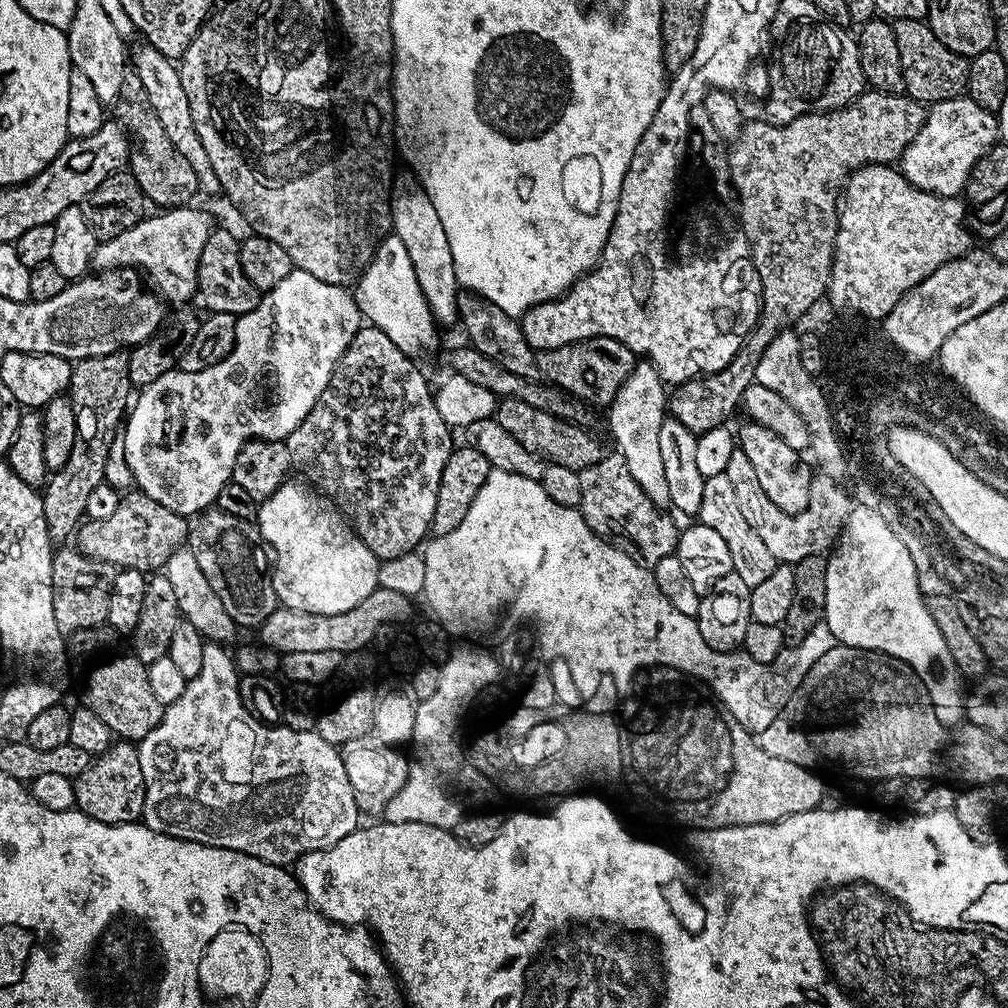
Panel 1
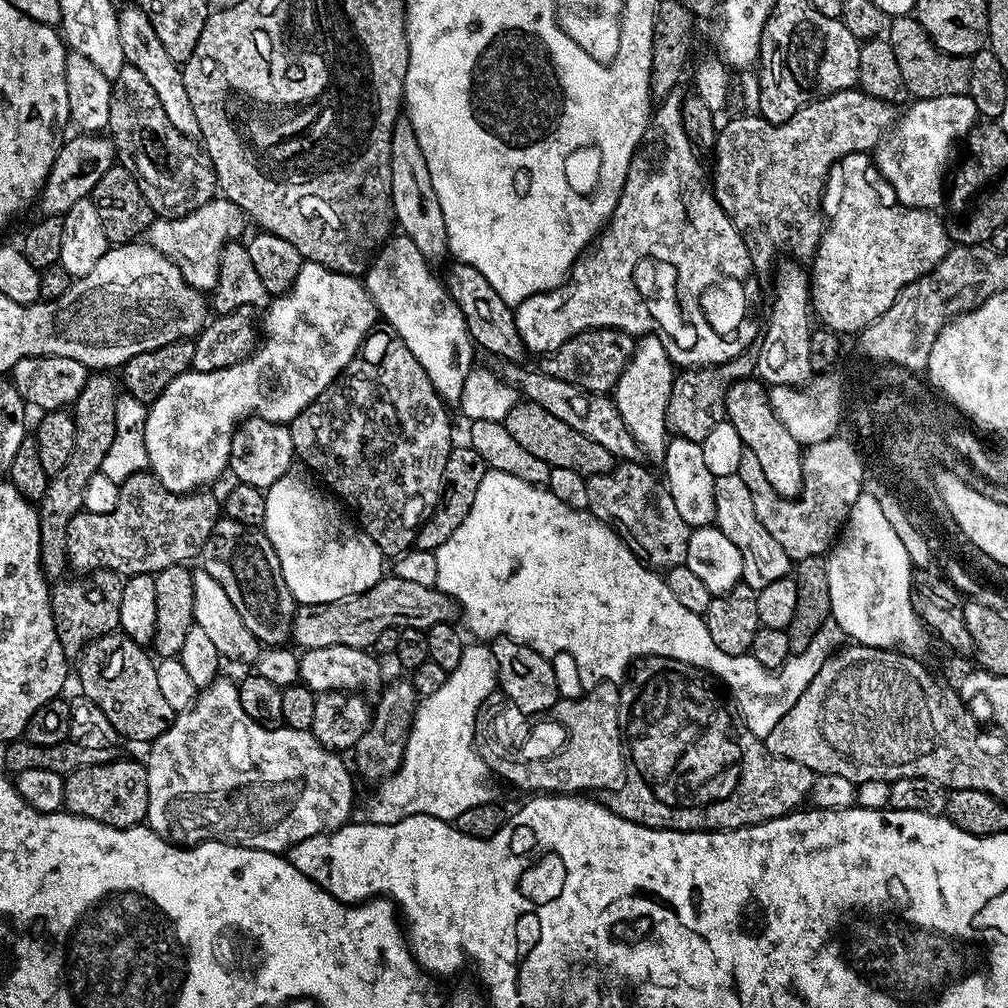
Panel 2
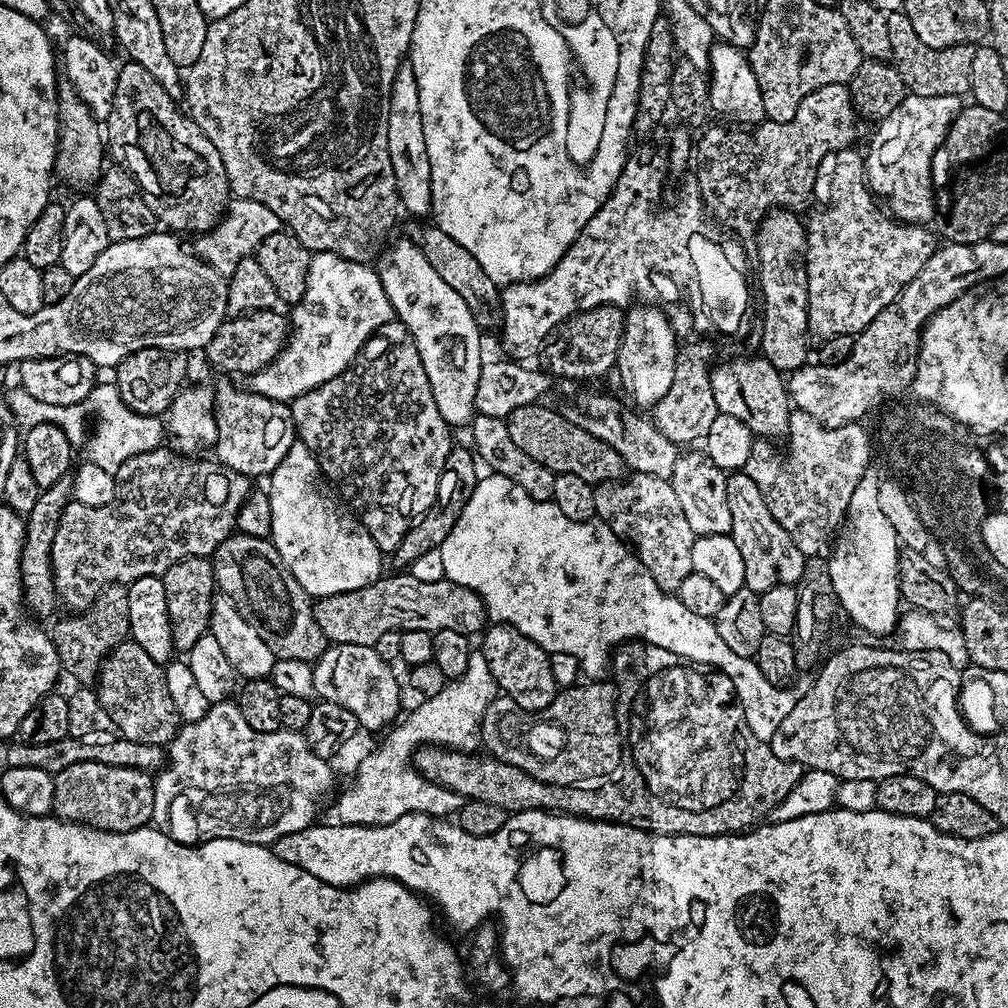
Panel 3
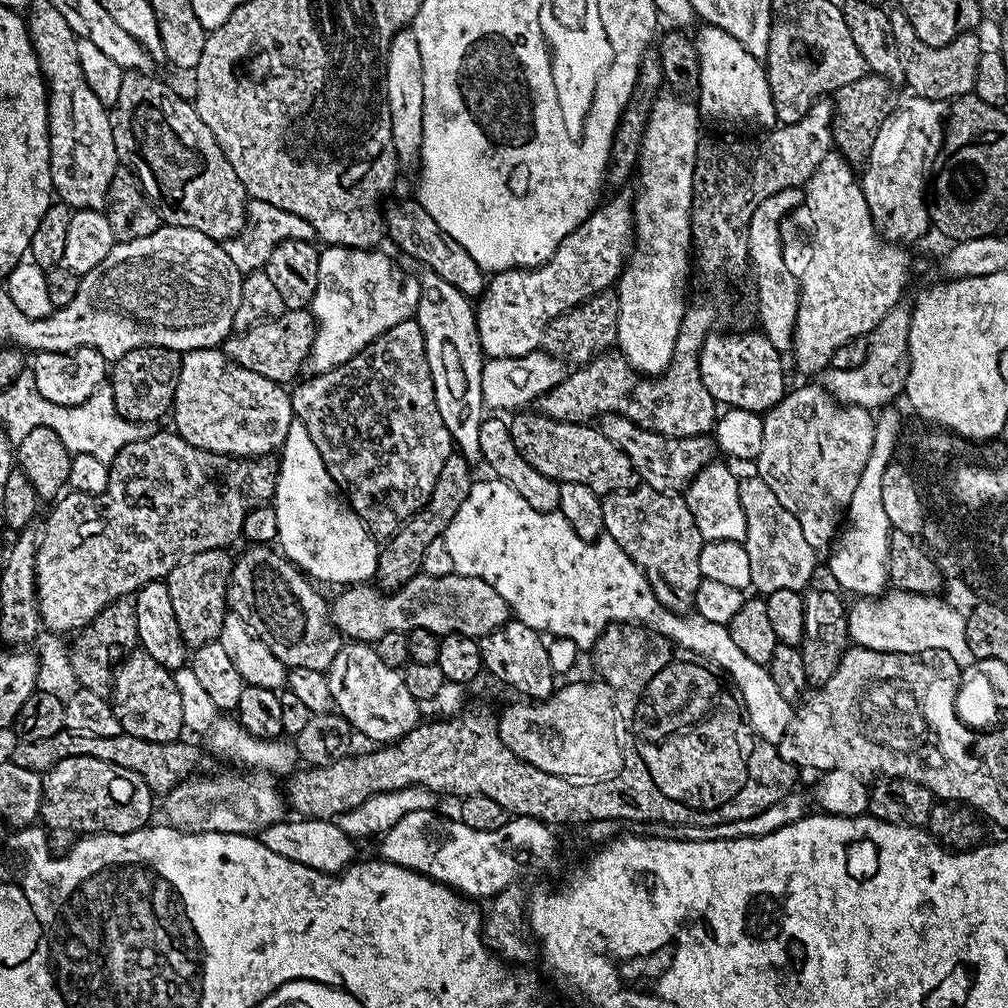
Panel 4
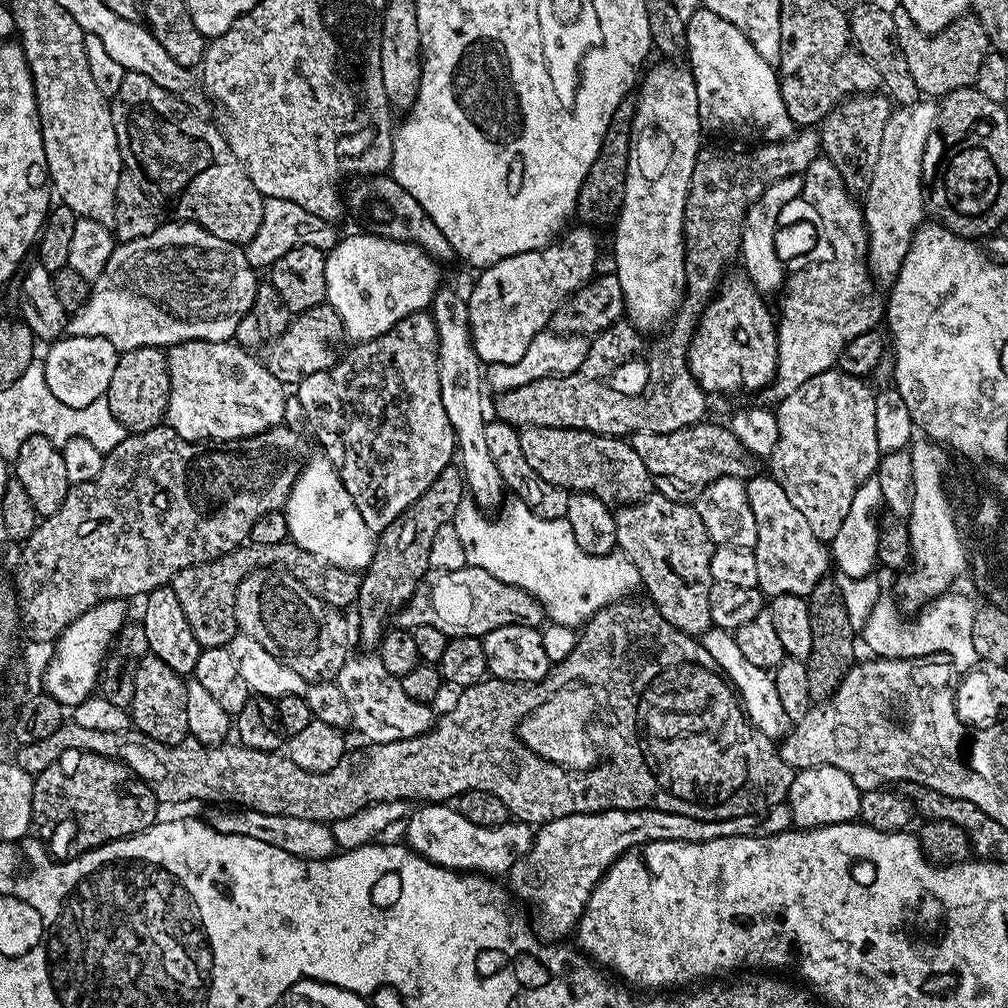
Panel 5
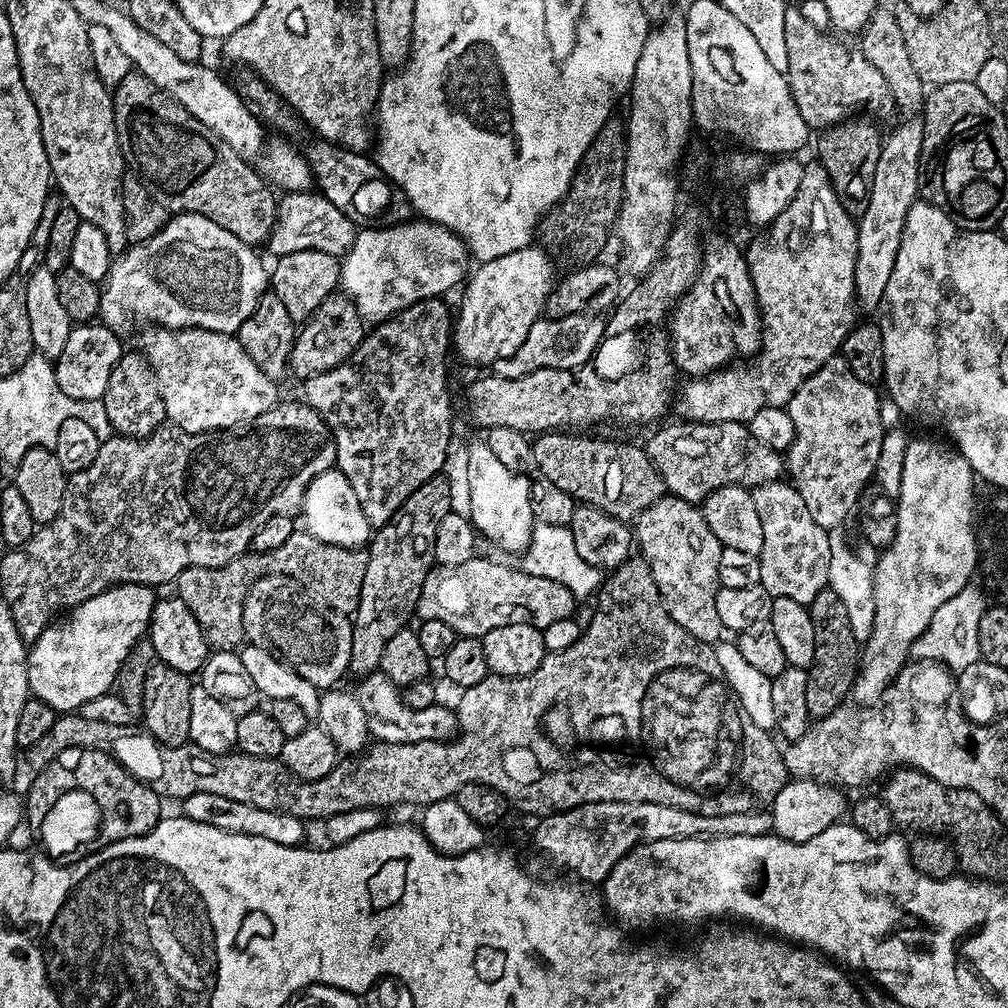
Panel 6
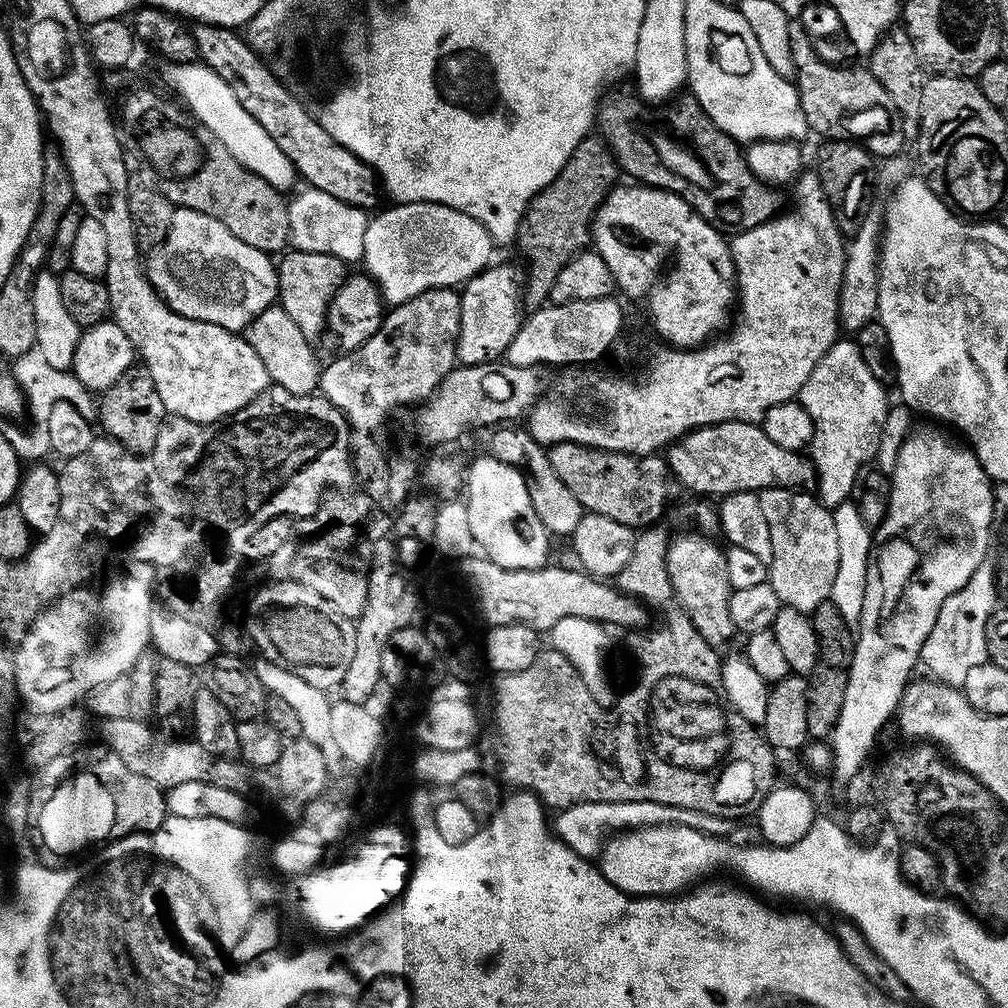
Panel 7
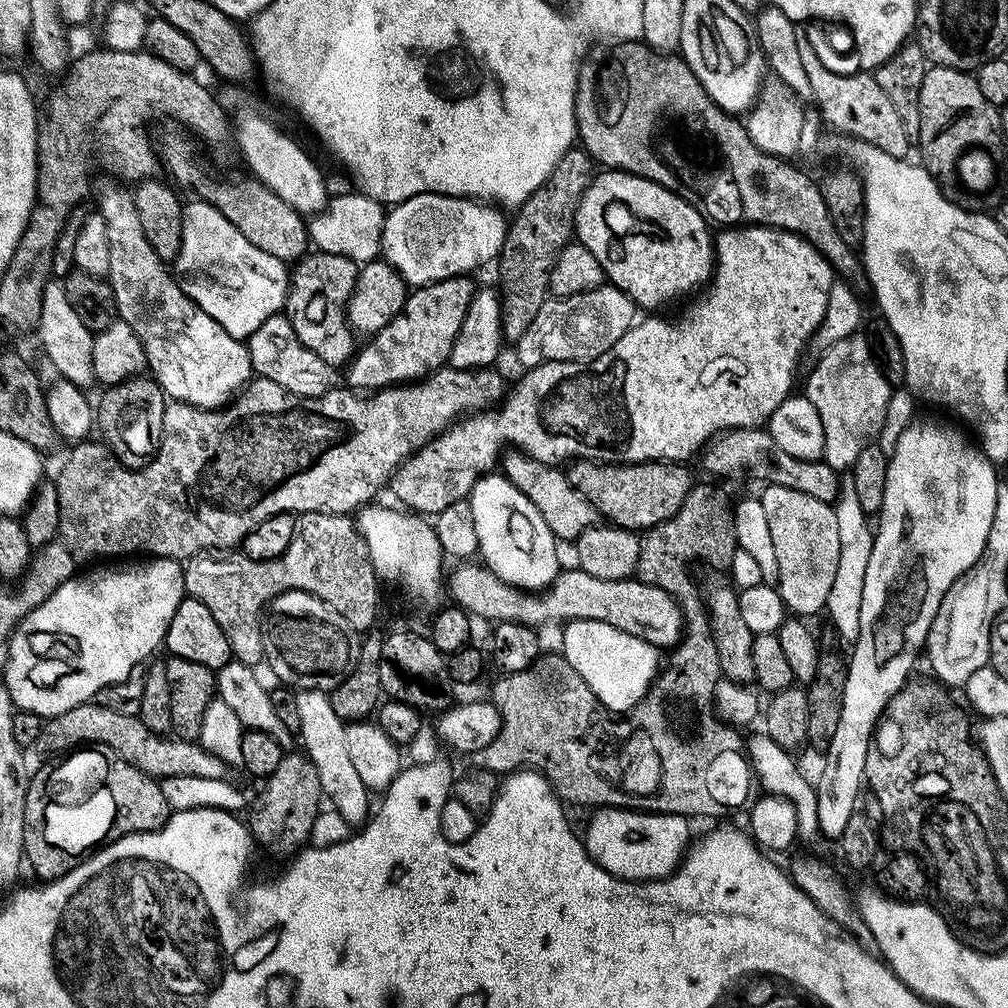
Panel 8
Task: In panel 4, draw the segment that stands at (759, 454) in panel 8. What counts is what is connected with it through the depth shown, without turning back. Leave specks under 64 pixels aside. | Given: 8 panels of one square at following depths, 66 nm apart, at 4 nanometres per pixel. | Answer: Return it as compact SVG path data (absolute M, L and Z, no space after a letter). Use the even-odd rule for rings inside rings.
M607 412L599 417L600 432L623 450L631 460L633 471L647 487L659 492L673 493L683 491L690 479L701 469L713 463L718 449L715 439L708 434L703 436L668 436L637 426L634 422L616 412Z

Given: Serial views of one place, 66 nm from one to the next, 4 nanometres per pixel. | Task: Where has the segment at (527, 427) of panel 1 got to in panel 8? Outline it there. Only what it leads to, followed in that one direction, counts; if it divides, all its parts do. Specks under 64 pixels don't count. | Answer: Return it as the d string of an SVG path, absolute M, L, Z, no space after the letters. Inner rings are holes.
M575 459L567 465L570 486L595 506L605 521L617 528L647 530L678 514L678 506L694 485L685 465L670 460L647 460L641 464L601 464L595 460Z

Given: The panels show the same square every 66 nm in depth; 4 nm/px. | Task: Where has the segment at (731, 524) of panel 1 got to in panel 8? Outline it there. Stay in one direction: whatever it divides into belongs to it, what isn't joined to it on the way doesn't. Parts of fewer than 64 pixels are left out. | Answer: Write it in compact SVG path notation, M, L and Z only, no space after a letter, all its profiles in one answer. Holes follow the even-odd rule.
M768 484L758 499L766 510L766 519L770 526L770 539L774 542L774 554L778 558L778 578L775 587L780 593L785 609L800 618L809 618L815 612L823 613L827 606L830 586L838 567L838 518L832 504L818 501L799 490L787 489L786 486Z

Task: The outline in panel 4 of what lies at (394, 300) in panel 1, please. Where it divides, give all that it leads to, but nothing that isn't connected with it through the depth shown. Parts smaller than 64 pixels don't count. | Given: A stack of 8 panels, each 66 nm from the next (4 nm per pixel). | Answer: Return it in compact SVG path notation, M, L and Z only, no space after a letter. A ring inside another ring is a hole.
M425 271L423 275L424 280L419 281L420 301L416 304L414 319L426 342L438 414L442 414L442 422L446 422L459 455L476 462L480 460L478 432L486 419L482 398L482 366L486 357L476 329L476 310L469 297L450 286L450 282L438 278L438 274Z

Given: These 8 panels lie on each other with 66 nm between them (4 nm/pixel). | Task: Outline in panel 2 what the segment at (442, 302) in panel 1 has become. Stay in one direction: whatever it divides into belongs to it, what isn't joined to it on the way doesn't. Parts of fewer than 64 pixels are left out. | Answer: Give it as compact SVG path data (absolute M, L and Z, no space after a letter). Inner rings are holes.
M406 118L397 120L390 142L390 194L399 231L412 239L424 259L435 262L447 257L446 218L442 218L442 206L438 206L438 194L434 194L434 182L430 182L430 166L426 166L422 146L418 146L418 138Z

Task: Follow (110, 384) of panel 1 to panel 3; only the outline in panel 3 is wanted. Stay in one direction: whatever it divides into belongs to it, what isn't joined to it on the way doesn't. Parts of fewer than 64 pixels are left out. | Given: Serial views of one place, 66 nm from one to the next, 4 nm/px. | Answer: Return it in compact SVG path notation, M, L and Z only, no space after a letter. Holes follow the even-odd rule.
M66 475L58 482L54 482L54 486L41 491L34 510L30 510L30 514L26 517L24 545L20 555L20 574L18 579L26 601L27 611L41 621L48 619L48 621L51 621L57 615L58 597L56 587L53 584L52 547L54 546L54 534L58 532L58 522L62 518L62 510L71 500L72 477L71 475Z

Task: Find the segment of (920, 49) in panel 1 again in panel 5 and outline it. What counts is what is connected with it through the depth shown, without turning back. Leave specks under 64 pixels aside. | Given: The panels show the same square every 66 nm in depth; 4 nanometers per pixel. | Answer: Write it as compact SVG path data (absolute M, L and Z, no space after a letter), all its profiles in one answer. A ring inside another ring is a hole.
M902 6L893 7L891 13L894 26L898 26L898 42L902 46L902 54L906 54L906 66L910 66L914 86L918 86L921 94L928 98L943 98L954 90L975 85L978 70L990 51L988 30L983 28L977 15L961 14L946 30L929 35L914 26L910 14L906 14Z

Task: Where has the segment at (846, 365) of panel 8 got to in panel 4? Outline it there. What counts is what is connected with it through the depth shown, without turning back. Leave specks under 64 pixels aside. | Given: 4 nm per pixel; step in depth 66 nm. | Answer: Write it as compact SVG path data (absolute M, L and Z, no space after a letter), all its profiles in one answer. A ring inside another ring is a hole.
M804 384L793 392L791 389L775 406L763 413L762 450L754 461L755 475L760 476L762 482L774 490L778 502L782 502L782 506L798 518L802 532L806 534L806 542L817 550L827 549L841 531L850 498L854 498L854 490L858 486L858 478L862 478L862 470L866 470L866 458L870 458L876 429L873 413L869 409L845 406L821 388L816 384Z

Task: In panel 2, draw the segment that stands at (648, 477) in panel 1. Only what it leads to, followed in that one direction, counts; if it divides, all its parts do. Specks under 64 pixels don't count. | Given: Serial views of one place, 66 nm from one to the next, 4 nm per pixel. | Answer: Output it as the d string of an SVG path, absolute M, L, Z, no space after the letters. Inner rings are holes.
M656 334L641 335L635 341L626 370L618 378L614 389L614 401L622 422L636 439L637 446L645 457L656 462L664 459L664 446L669 435L668 403L672 393L674 365L667 354L665 341Z

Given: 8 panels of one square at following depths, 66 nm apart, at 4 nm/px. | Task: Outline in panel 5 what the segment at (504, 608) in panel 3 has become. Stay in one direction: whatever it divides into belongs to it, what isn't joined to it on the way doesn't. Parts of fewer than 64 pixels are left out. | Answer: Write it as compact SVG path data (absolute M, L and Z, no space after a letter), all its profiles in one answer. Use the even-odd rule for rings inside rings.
M472 498L464 499L456 511L454 523L458 538L462 538L462 550L466 550L467 567L486 570L486 574L529 592L539 600L553 624L579 629L595 612L615 600L631 597L635 593L632 591L641 587L638 570L619 551L605 556L586 554L574 542L574 530L570 530L567 518L538 518L520 498L497 520L491 520L484 512L487 511ZM713 626L704 633L702 642L706 646L706 650L710 650L710 658L714 658L714 662L718 662L718 666L723 670L725 676L731 680L732 687L740 693L744 710L748 714L748 719L752 721L752 725L774 742L787 736L790 731L790 721L786 710L782 710L782 701L778 699L773 673L769 669L753 666L744 657L742 650L738 650L738 642L731 631Z

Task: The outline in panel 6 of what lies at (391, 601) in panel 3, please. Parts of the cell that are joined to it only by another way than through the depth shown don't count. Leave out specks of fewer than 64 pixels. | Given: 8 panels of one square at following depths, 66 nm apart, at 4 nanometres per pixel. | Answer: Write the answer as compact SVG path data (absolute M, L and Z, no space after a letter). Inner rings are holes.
M473 558L470 562L462 562L462 566L436 566L432 575L426 578L422 586L422 594L418 598L415 615L421 621L441 619L453 628L457 637L485 637L490 630L498 630L498 626L511 624L529 624L541 630L559 619L566 619L573 615L572 603L574 597L566 586L554 582L545 576L531 576L529 572L519 567L507 568L504 564L495 564L492 560Z

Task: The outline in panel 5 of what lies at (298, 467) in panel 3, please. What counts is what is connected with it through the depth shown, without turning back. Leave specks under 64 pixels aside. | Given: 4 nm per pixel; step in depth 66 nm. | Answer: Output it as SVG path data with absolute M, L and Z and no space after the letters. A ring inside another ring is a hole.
M317 454L309 464L307 461L301 467L300 477L294 482L288 495L288 502L282 511L284 517L288 519L288 534L291 543L314 554L326 564L353 570L367 568L376 549L374 533L366 526L366 522L362 522L362 514L358 514L358 506L354 506L354 498L350 498L350 490L346 490L346 486L342 486L342 478L336 472L336 467L328 461L327 456Z

